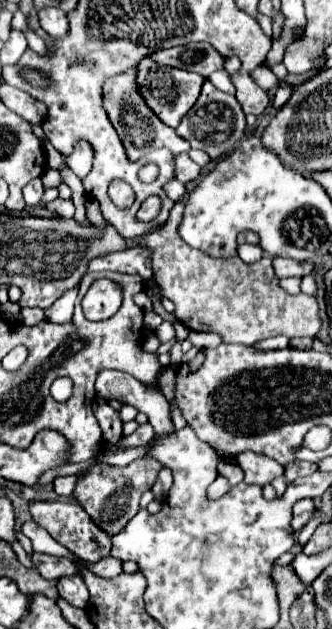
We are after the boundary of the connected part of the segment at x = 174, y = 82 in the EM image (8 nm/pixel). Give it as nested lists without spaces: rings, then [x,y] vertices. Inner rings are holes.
[[[146,57],[140,65],[138,65],[138,85],[140,85],[140,93],[144,93],[144,99],[148,101],[148,105],[152,107],[152,111],[172,129],[176,129],[176,125],[180,123],[180,119],[184,117],[184,113],[188,113],[188,109],[196,103],[198,95],[200,95],[200,87],[204,83],[204,77],[198,73],[190,73],[184,69],[174,69],[174,67],[164,67],[154,63],[150,57]]]

